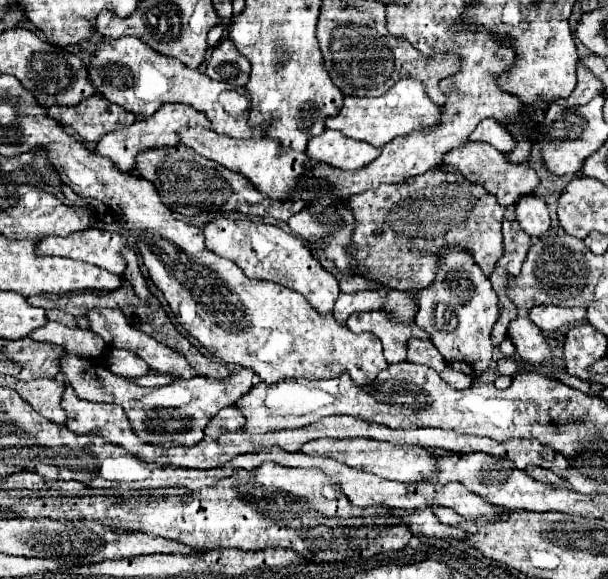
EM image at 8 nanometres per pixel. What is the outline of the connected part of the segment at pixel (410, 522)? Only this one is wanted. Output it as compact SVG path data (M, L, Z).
M421 509L411 515L401 517L401 523L413 533L423 537L435 537L435 539L459 539L465 541L467 535L459 527L449 527L439 521L439 517L431 509Z

